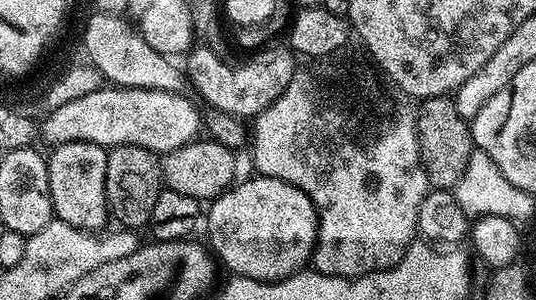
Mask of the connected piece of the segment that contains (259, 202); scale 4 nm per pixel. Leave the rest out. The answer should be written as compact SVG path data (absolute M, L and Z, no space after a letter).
M254 175L251 181L239 180L237 184L209 202L204 213L204 229L210 236L209 248L219 262L230 268L231 274L256 279L257 281L283 281L299 272L302 265L311 260L314 243L318 240L318 210L315 209L310 197L286 181L275 177Z

